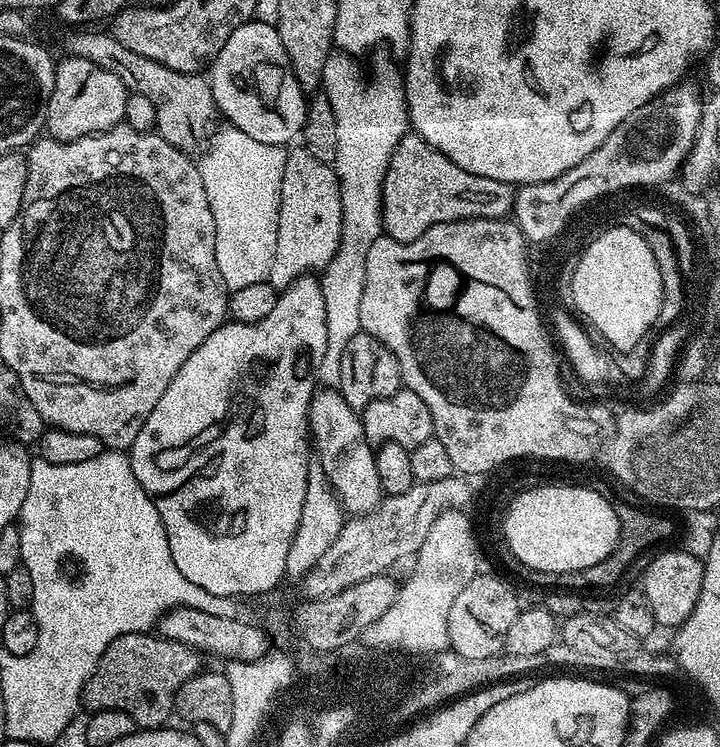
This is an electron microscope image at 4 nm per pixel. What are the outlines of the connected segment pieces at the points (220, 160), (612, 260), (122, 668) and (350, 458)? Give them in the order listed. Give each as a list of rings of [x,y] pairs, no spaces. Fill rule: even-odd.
[[[225,123],[213,131],[203,152],[198,167],[202,186],[206,186],[210,214],[214,214],[218,274],[222,274],[222,282],[226,282],[229,293],[267,281],[278,242],[282,170],[286,170],[289,149],[283,144],[258,142],[242,134],[233,124]]]
[[[635,229],[603,236],[575,261],[572,280],[575,311],[584,320],[588,319],[610,349],[617,352],[630,352],[638,342],[646,340],[647,332],[651,333],[656,327],[658,310],[662,306],[662,274],[658,274],[658,262],[654,262],[654,256],[643,247],[644,239],[633,236]]]
[[[135,632],[114,638],[102,654],[94,674],[84,687],[82,704],[89,713],[102,710],[122,710],[130,714],[137,729],[163,728],[173,719],[176,695],[184,682],[201,671],[201,653],[170,642],[158,634]]]
[[[320,390],[312,397],[308,411],[308,431],[314,443],[314,456],[326,470],[328,485],[336,494],[341,508],[352,516],[372,512],[382,499],[374,445],[364,433],[363,419],[357,409],[346,402],[336,390]]]

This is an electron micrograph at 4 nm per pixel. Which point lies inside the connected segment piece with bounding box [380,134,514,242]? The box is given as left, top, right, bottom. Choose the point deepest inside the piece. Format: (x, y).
(422, 188)

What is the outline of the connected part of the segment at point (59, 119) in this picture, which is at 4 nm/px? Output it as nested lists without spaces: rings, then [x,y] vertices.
[[[71,54],[65,55],[66,58],[63,61],[62,59],[56,65],[56,73],[54,74],[54,90],[50,90],[50,102],[48,103],[48,109],[46,110],[46,132],[51,139],[54,140],[77,140],[78,138],[82,138],[83,136],[93,136],[94,134],[98,134],[99,132],[105,132],[106,130],[110,130],[111,128],[115,128],[117,124],[124,123],[124,115],[126,114],[126,98],[130,95],[128,91],[128,87],[124,85],[122,82],[122,78],[118,78],[116,74],[110,74],[108,70],[102,70],[102,66],[94,66],[94,62],[90,62],[86,58],[82,58],[81,56],[73,56]]]

